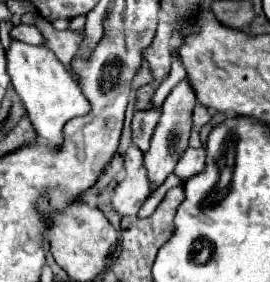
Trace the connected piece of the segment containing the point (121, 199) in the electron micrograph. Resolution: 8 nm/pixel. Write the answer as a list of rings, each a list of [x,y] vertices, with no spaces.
[[[130,146],[124,156],[124,170],[126,178],[114,188],[112,196],[112,208],[120,216],[130,216],[140,210],[144,200],[150,194],[150,182],[144,174],[142,164],[142,152],[136,146]]]

